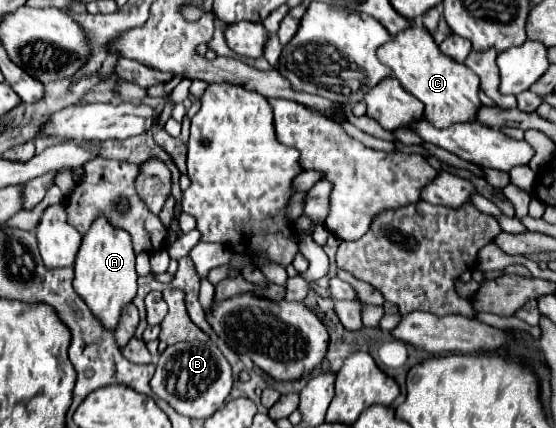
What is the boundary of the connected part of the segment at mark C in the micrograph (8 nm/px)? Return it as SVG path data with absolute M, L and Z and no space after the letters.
M411 20L405 30L391 38L391 42L379 46L377 56L383 64L391 68L393 76L401 82L401 86L425 104L425 118L433 126L443 128L455 122L473 120L481 104L477 96L479 78L465 64L443 54L433 34L421 22Z

